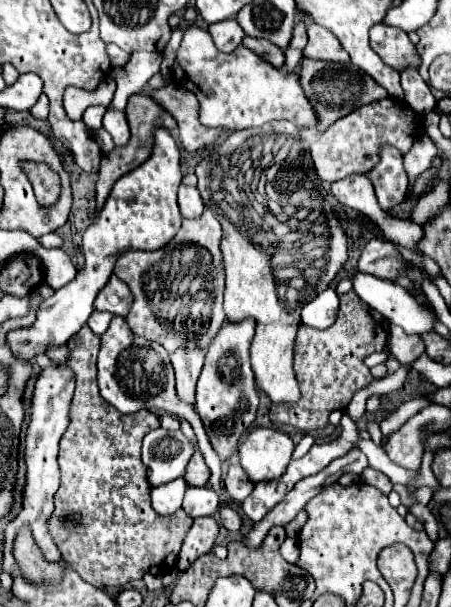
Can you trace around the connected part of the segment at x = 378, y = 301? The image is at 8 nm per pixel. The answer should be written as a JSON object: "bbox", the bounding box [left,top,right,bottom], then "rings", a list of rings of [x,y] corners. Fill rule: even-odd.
{"bbox":[349,271,433,335],"rings":[[[357,271],[353,277],[349,277],[351,283],[353,283],[353,291],[375,311],[379,311],[385,319],[389,319],[389,323],[393,325],[399,325],[403,327],[403,331],[407,335],[413,335],[413,333],[425,333],[425,331],[431,331],[433,327],[433,311],[429,307],[425,307],[421,303],[419,297],[415,297],[409,289],[401,287],[399,283],[389,283],[385,279],[377,279],[373,275],[363,275],[363,271]]]}

